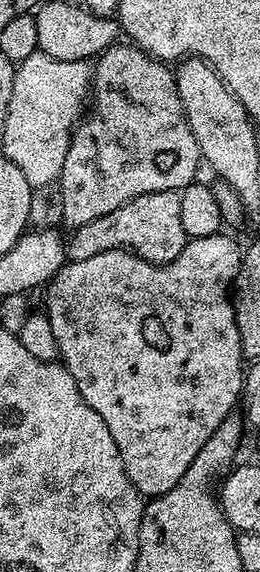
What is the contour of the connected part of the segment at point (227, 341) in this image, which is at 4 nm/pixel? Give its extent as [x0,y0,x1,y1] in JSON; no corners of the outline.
[43,231,243,499]

